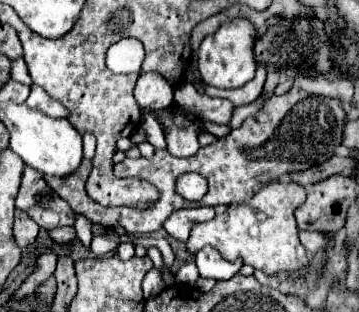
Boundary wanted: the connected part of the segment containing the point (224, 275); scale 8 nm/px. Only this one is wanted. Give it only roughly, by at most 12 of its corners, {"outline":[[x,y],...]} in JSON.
{"outline":[[213,247],[195,255],[201,277],[231,279],[241,261],[229,263]]}

